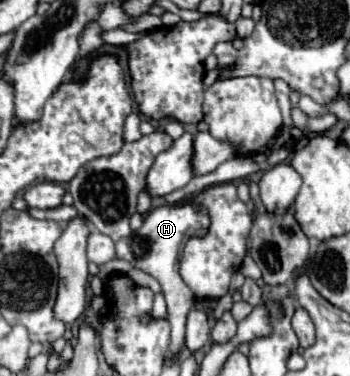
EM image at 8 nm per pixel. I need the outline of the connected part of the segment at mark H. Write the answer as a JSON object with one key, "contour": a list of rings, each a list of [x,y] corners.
{"contour":[[[181,203],[173,207],[157,207],[151,213],[143,217],[143,225],[139,231],[131,233],[129,237],[123,237],[115,243],[117,259],[129,261],[135,269],[141,269],[155,277],[163,289],[165,303],[169,309],[169,323],[171,323],[171,345],[169,355],[177,351],[177,343],[185,341],[185,319],[191,307],[195,305],[195,295],[189,289],[189,285],[179,275],[179,261],[181,261],[181,247],[191,237],[205,237],[209,231],[209,213],[203,205],[195,203]]]}

